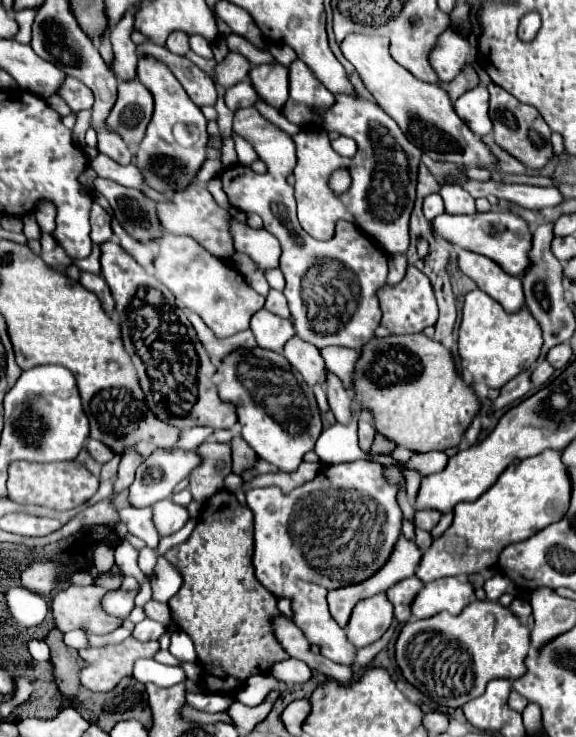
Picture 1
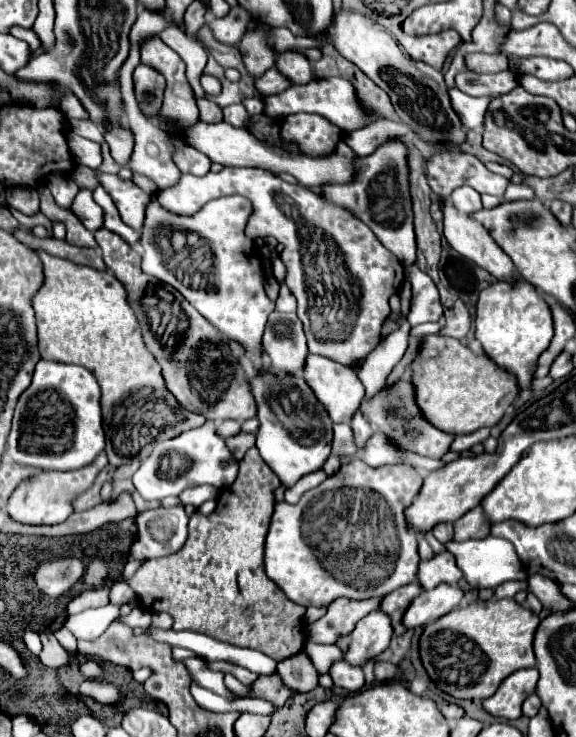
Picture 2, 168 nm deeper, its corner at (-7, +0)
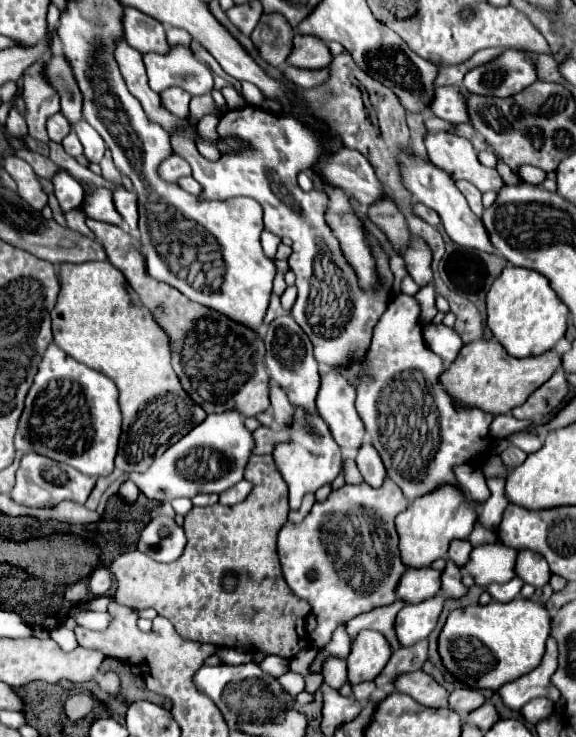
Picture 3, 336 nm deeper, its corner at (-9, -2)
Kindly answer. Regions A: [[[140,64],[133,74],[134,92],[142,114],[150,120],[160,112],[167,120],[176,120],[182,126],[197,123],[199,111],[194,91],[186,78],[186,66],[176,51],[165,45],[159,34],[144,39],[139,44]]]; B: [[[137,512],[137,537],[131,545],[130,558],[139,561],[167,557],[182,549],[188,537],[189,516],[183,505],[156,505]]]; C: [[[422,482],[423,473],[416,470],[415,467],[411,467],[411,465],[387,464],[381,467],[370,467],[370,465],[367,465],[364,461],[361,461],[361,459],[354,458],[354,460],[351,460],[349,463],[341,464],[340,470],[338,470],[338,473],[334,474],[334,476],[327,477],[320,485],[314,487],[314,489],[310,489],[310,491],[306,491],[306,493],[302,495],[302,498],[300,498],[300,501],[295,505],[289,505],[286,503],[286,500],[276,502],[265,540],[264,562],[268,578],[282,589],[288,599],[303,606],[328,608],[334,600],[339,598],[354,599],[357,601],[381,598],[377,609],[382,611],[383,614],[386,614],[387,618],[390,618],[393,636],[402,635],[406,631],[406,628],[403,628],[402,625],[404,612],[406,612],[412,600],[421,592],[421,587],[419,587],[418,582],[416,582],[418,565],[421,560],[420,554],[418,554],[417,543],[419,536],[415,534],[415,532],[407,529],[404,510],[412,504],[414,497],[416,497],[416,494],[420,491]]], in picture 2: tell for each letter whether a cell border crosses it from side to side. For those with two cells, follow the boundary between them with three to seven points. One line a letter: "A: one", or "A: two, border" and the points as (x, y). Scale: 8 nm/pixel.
A: two, border (140, 62), (148, 63), (155, 67), (165, 80), (159, 111)
B: one
C: two, border (415, 581), (400, 586), (381, 598)

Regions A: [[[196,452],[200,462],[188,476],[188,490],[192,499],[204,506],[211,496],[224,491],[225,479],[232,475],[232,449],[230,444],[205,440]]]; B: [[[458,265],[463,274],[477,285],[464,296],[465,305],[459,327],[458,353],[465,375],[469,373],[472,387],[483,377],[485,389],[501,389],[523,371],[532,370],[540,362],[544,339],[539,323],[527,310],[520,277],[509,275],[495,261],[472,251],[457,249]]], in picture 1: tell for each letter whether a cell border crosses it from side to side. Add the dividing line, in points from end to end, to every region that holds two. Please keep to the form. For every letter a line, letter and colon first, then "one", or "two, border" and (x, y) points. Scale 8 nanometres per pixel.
A: one
B: two, border (477, 288), (486, 292), (506, 312), (516, 312), (526, 306)

